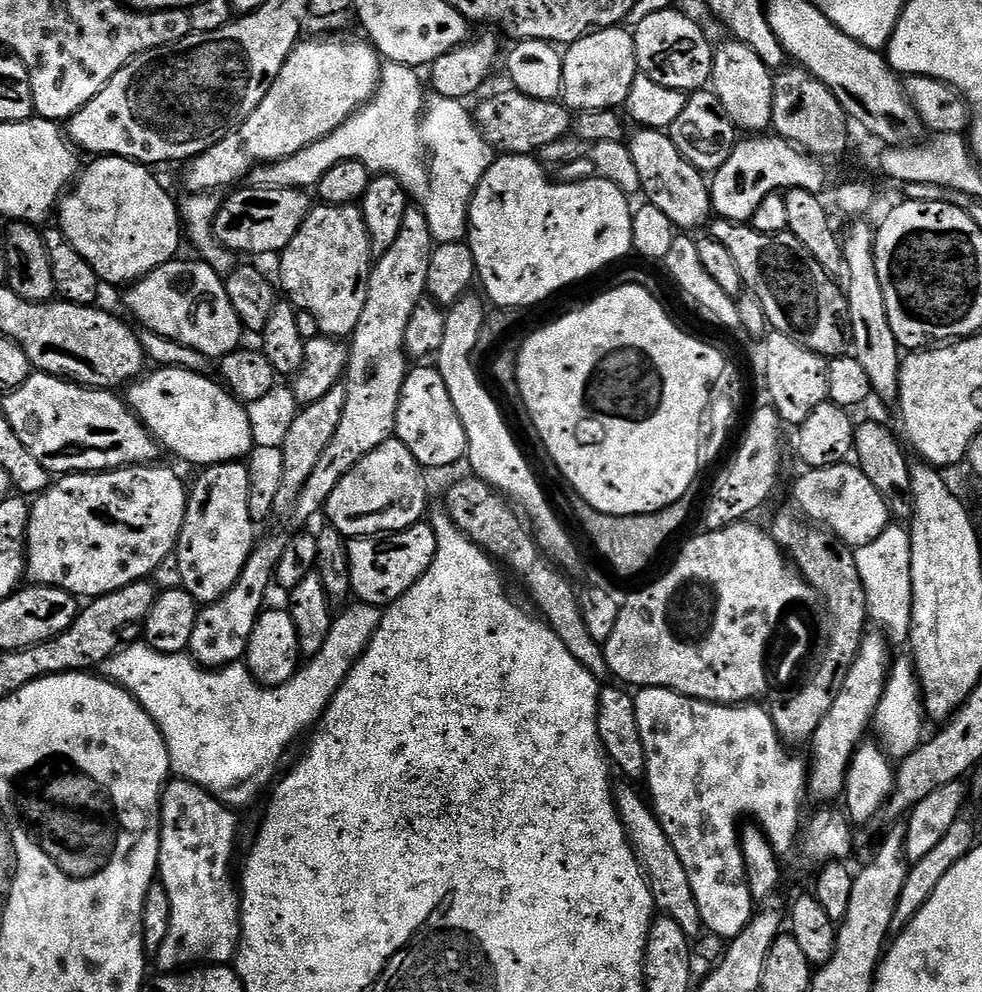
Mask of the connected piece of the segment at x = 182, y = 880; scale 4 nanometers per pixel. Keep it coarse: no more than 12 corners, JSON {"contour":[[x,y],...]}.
{"contour":[[194,782],[160,798],[164,974],[240,945],[236,816]]}

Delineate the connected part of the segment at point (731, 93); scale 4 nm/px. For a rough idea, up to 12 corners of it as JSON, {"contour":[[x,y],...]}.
{"contour":[[729,39],[711,91],[744,134],[772,128],[773,69]]}

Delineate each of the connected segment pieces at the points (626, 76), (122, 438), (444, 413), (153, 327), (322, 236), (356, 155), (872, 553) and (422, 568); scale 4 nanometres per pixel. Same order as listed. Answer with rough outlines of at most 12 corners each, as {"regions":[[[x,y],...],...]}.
{"regions":[[[598,28],[567,45],[560,96],[573,113],[627,105],[634,35]],[[33,371],[3,397],[53,474],[154,464],[115,391]],[[434,366],[404,379],[394,436],[421,468],[465,459],[466,430]],[[177,258],[127,289],[128,308],[209,358],[241,347],[221,273]],[[356,204],[313,207],[280,284],[323,335],[351,337],[374,257]],[[385,63],[338,130],[251,173],[311,189],[361,160],[418,199],[436,244],[463,241],[492,165],[471,111],[433,95],[421,73]],[[889,526],[855,549],[871,623],[912,630],[912,538]],[[428,522],[347,545],[355,599],[387,606],[436,557]]]}

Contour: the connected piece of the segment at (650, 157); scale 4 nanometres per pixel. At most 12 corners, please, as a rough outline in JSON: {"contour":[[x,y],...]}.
{"contour":[[667,131],[627,141],[640,192],[677,229],[709,223],[712,194]]}

